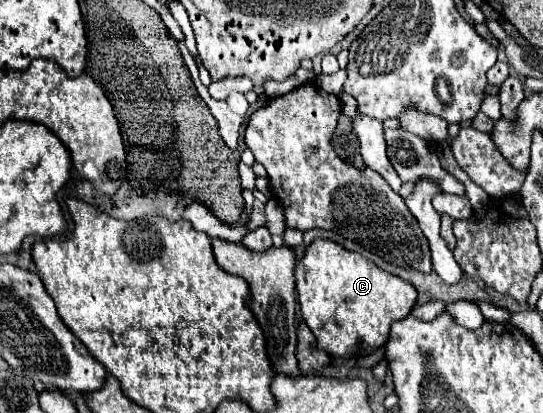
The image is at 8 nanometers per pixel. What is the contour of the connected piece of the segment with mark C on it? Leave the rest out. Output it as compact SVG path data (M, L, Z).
M317 238L307 246L303 258L295 266L295 280L297 280L301 316L315 334L317 346L321 346L321 350L325 350L329 356L339 358L363 356L371 354L377 348L383 348L389 338L391 324L405 318L417 302L417 290L413 284L381 270L361 254L345 250L341 244L327 238Z

